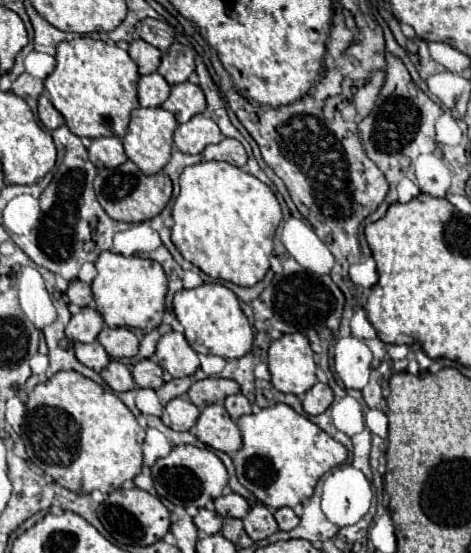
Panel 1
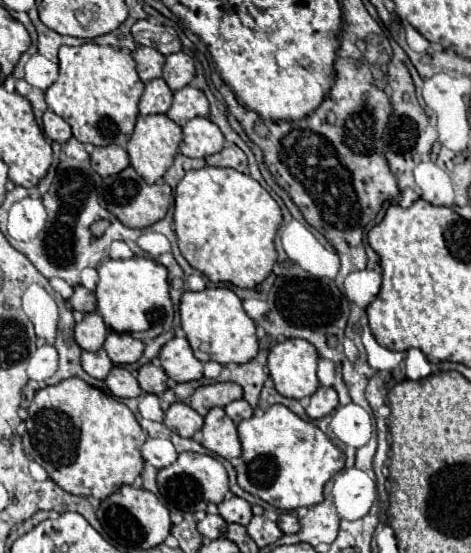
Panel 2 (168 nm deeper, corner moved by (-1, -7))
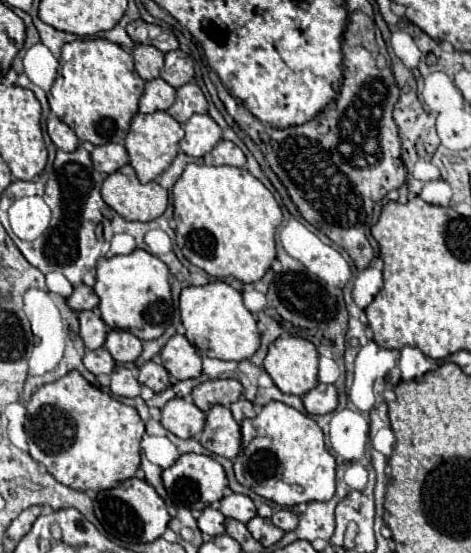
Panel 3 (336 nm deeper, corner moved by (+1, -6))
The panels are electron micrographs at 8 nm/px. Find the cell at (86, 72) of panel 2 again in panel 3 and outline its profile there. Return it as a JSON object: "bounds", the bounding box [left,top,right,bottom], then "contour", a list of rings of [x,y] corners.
{"bounds":[48,39,144,145],"contour":[[[80,39],[80,41],[66,43],[62,47],[60,71],[48,93],[48,103],[52,113],[60,117],[68,127],[72,127],[80,141],[90,141],[92,145],[124,143],[130,129],[130,121],[138,111],[138,99],[142,91],[144,91],[144,81],[136,73],[130,53],[122,51],[122,47],[106,39]]]}

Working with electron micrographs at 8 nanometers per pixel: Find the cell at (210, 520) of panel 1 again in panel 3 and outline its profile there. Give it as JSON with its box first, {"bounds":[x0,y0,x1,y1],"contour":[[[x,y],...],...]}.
{"bounds":[198,507,226,537],"contour":[[[206,507],[202,511],[202,515],[198,517],[198,527],[202,533],[216,537],[216,535],[224,533],[224,521],[226,521],[226,517],[216,507]]]}

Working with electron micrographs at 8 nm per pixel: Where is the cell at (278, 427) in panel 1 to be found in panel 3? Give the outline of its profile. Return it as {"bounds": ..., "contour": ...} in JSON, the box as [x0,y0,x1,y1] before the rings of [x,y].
{"bounds":[234,401,336,507],"contour":[[[272,401],[254,419],[244,419],[240,427],[242,449],[234,459],[234,473],[240,485],[284,507],[326,501],[334,495],[336,459],[326,449],[324,433],[312,417]]]}

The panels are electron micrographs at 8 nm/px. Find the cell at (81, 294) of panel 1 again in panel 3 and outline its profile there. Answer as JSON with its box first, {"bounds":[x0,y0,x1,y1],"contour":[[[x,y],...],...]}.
{"bounds":[68,285,98,311],"contour":[[[78,285],[74,293],[68,297],[68,305],[74,311],[84,311],[84,309],[94,309],[98,305],[98,295],[94,293],[92,287],[88,285]]]}

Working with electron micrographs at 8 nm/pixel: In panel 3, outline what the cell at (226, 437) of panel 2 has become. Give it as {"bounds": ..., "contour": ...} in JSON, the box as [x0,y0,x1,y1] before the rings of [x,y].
{"bounds":[200,405,240,459],"contour":[[[214,405],[206,415],[206,425],[200,439],[210,453],[234,459],[240,453],[240,425],[224,405]]]}

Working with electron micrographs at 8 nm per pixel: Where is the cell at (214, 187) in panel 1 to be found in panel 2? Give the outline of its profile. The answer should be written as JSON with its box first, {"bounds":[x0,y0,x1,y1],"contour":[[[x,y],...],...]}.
{"bounds":[174,166,282,288],"contour":[[[204,166],[190,170],[176,186],[174,230],[188,264],[212,282],[254,288],[266,280],[276,264],[274,236],[282,224],[276,200],[252,176],[232,168]]]}

